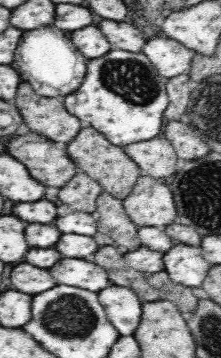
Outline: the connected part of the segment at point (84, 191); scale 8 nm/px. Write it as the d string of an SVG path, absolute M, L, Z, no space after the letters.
M78 172L76 177L68 181L58 193L60 201L74 211L92 213L97 207L97 197L103 192L95 179L90 179L87 173Z

